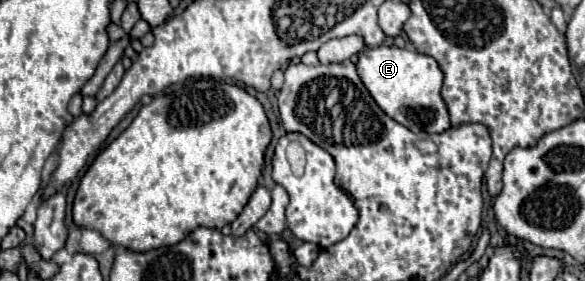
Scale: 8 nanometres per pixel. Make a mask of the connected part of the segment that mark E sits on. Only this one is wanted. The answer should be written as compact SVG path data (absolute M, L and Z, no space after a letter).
M394 45L364 49L358 53L358 73L378 107L412 133L444 133L450 129L450 115L440 95L442 71L428 55Z

